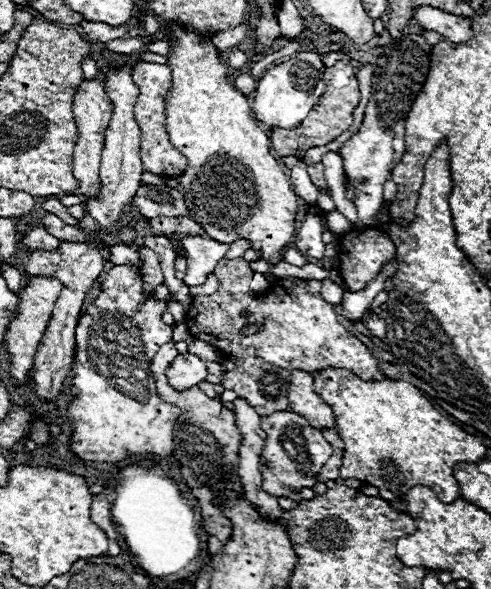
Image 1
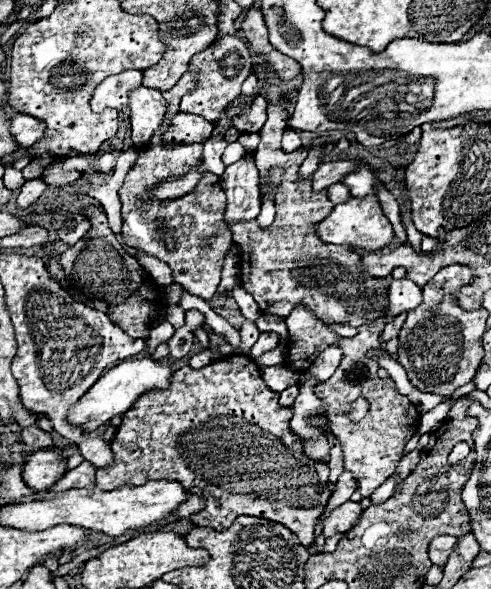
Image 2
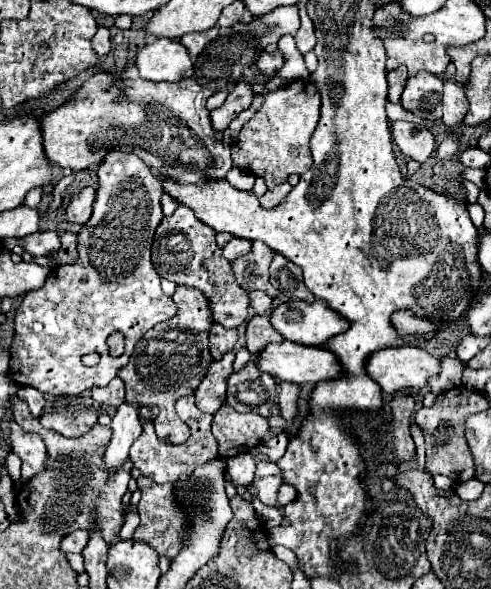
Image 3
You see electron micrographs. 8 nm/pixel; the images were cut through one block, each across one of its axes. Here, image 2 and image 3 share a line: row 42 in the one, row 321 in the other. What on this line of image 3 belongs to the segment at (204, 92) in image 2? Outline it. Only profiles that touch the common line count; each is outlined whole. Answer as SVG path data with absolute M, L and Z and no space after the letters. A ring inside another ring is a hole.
M178 206L172 216L164 216L152 244L152 264L156 272L176 284L188 284L204 292L212 308L212 320L224 328L240 328L248 318L248 292L234 284L230 262L222 260L222 250L214 240L216 232L202 224L186 206Z

